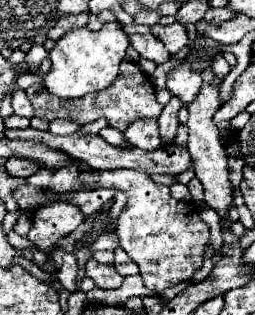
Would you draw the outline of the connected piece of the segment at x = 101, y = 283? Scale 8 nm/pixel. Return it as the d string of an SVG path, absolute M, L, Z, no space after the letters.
M93 257L85 265L85 275L91 277L97 287L103 287L103 289L117 289L123 281L123 277L115 271L113 265L103 265Z

